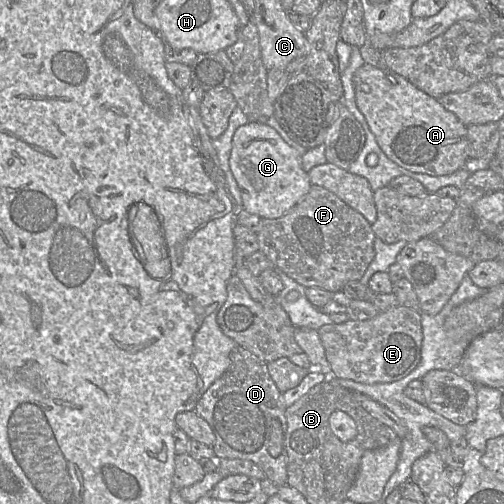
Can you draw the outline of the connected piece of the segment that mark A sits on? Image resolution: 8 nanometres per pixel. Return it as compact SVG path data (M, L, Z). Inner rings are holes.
M365 63L354 74L356 104L386 156L399 166L416 173L431 176L452 174L469 161L468 126L436 99L418 89L403 76L389 68L380 69Z

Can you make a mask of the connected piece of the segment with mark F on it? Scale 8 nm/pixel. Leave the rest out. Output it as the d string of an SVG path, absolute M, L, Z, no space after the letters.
M312 185L308 193L286 214L276 219L261 218L257 232L259 250L275 266L304 287L319 287L332 293L350 281L359 281L375 256L376 238L365 217L324 187Z

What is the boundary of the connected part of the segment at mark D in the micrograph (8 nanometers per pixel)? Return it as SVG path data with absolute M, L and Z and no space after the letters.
M237 346L230 353L229 367L201 396L197 402L195 411L209 423L215 434L216 439L213 445L213 451L216 457L220 459L239 458L251 460L262 469L274 485L281 487L287 485L287 452L283 444L281 454L278 457L273 457L268 452L268 443L270 423L274 418L279 419L281 422L285 435L287 430L286 408L283 403L282 392L271 378L267 363L242 346Z

